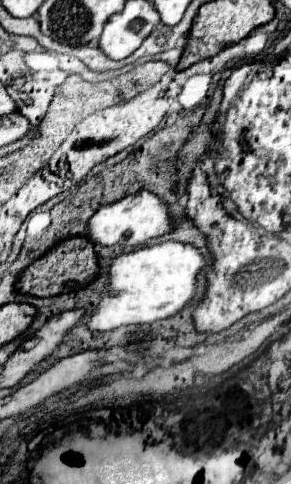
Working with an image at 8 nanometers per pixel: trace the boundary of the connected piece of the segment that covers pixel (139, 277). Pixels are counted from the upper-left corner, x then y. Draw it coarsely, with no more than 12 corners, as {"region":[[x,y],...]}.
{"region":[[165,240],[113,260],[89,330],[151,324],[197,296],[207,268]]}

